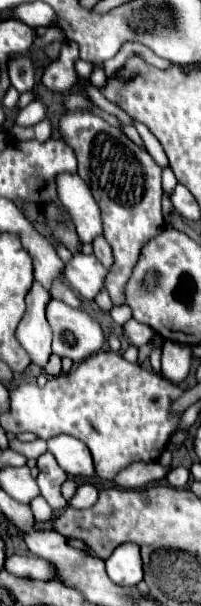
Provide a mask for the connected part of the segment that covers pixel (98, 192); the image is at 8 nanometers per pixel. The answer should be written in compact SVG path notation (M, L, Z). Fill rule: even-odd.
M94 113L64 115L60 119L60 133L62 139L72 145L78 157L78 175L86 179L102 211L104 237L110 243L116 259L114 267L108 271L106 289L114 305L124 305L124 287L138 263L142 247L158 235L158 221L160 231L166 227L160 211L162 169L154 163L144 147L134 145L120 129L108 125Z

